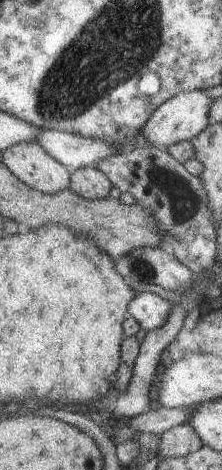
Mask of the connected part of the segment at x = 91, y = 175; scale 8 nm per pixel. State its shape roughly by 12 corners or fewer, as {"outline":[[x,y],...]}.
{"outline":[[100,169],[71,173],[68,188],[90,200],[109,197],[112,183]]}

